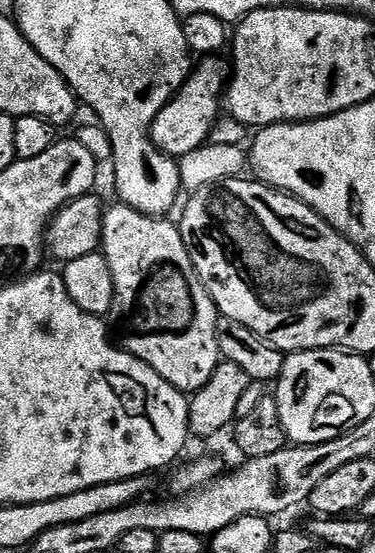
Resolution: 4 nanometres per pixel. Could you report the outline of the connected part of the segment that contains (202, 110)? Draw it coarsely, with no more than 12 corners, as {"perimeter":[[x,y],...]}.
{"perimeter":[[199,59],[156,114],[152,142],[181,158],[224,112],[228,64]]}

